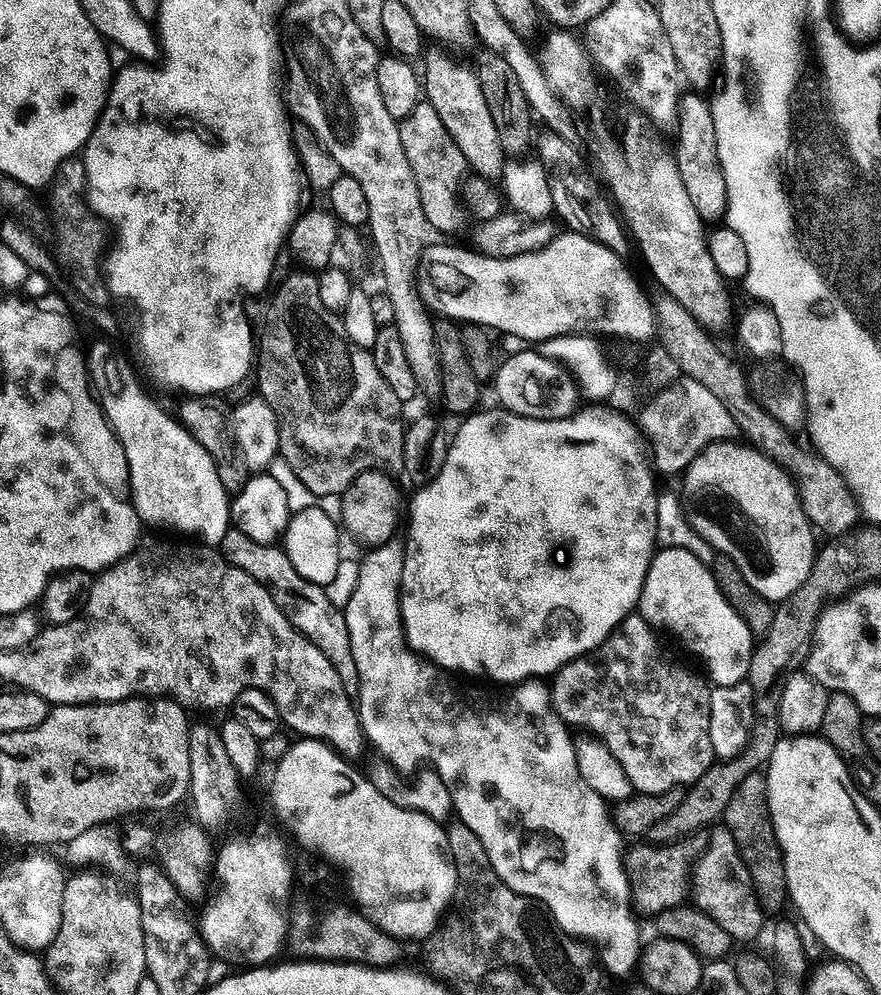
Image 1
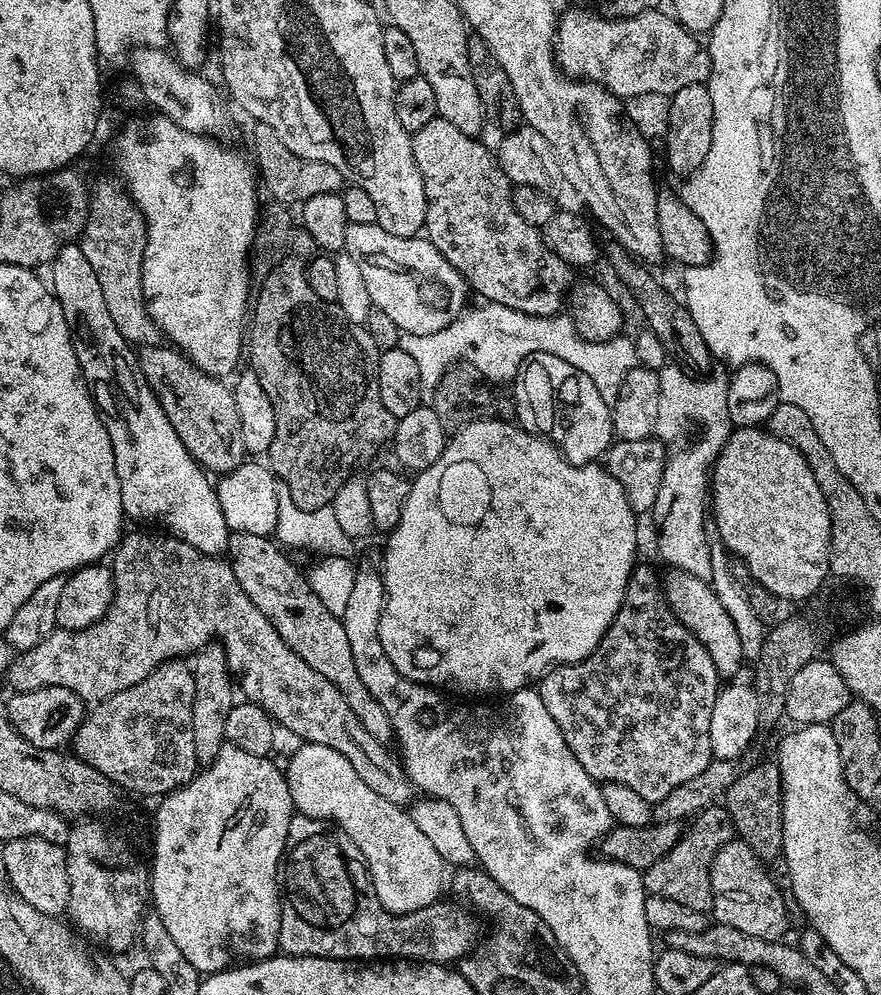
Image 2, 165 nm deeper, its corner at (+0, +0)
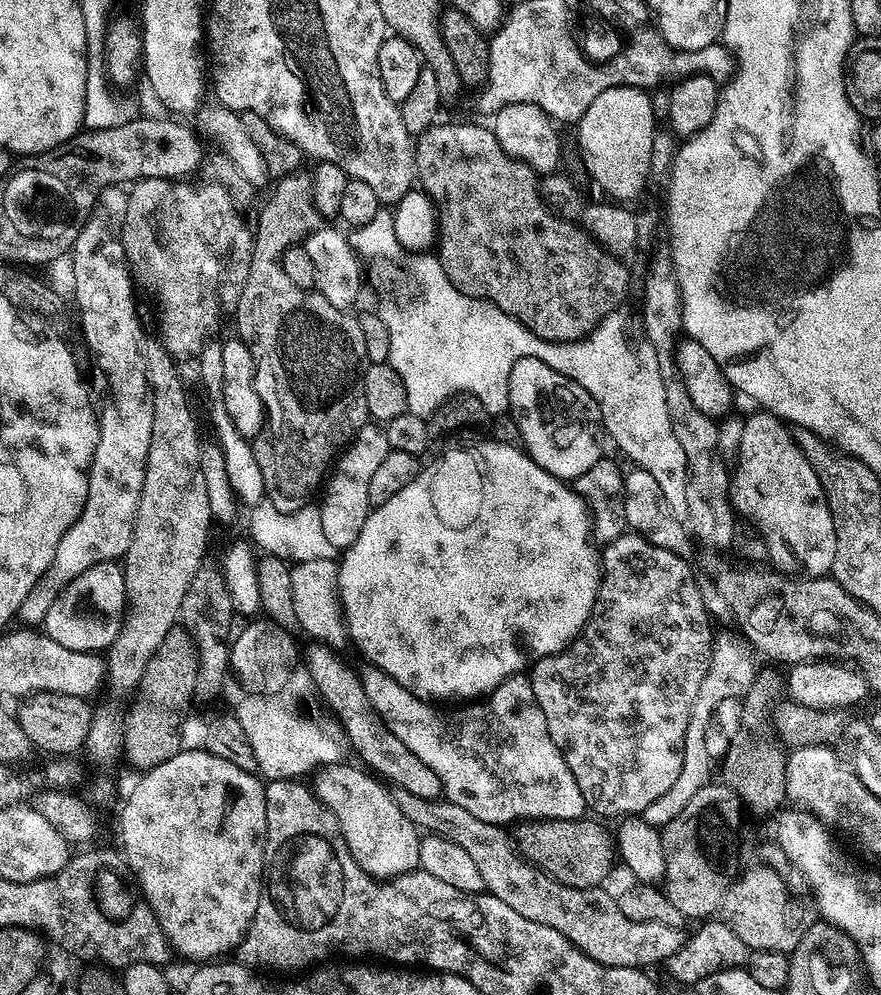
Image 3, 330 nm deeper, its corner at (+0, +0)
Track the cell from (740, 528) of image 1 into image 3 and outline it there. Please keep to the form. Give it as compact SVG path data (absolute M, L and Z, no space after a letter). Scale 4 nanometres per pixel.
M756 410L756 413L753 414L752 417L747 417L747 419L744 420L744 433L742 434L742 442L740 443L740 451L735 453L734 460L736 460L736 468L734 464L734 471L731 473L730 476L730 499L732 501L732 507L737 515L737 517L743 518L744 516L749 525L751 527L755 528L757 532L760 533L761 538L766 542L766 546L768 547L768 560L771 561L773 564L781 573L784 574L800 574L803 573L805 577L808 578L824 578L829 575L832 571L832 563L834 562L834 550L836 549L836 535L834 534L834 518L830 514L830 506L826 502L826 494L824 493L824 487L822 486L822 482L818 478L818 474L814 474L814 466L810 466L810 462L806 462L806 454L802 454L802 450L800 447L797 446L797 444L794 442L794 438L792 437L792 428L789 427L785 421L781 420L779 416L773 416L771 412L766 412L763 410Z

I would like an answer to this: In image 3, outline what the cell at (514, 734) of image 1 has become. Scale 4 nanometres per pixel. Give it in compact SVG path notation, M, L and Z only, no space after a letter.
M371 666L361 667L359 673L362 690L366 690L366 698L370 698L370 706L374 706L378 718L382 718L382 722L392 731L394 738L401 740L413 754L418 754L418 758L422 758L422 762L426 762L426 766L430 766L430 770L434 770L434 774L438 774L438 782L443 795L450 803L462 806L462 810L470 810L470 814L474 814L474 818L482 818L482 822L501 826L512 826L517 822L535 820L578 820L585 815L586 805L582 798L582 790L578 790L578 782L574 782L574 774L570 772L570 766L566 766L566 758L558 750L554 738L550 738L550 730L546 730L546 714L542 714L542 706L538 706L538 698L534 698L532 681L527 675L512 676L508 680L504 680L502 686L493 690L490 698L483 702L472 702L467 706L457 707L460 709L453 716L443 716L436 709L439 707L435 703L419 700L414 694L410 694L410 690L398 686L398 682L394 682L394 678L390 678L390 674Z

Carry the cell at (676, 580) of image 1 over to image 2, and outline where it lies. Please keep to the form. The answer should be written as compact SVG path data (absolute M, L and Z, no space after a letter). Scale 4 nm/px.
M672 570L668 573L670 573L669 576L665 575L662 580L662 595L668 603L668 608L680 619L685 628L689 628L696 635L698 642L702 642L702 646L710 654L717 673L721 677L739 677L736 675L739 674L740 667L746 663L742 642L738 638L730 614L726 614L722 602L718 602L716 591L712 589L711 583L700 580L688 572Z

